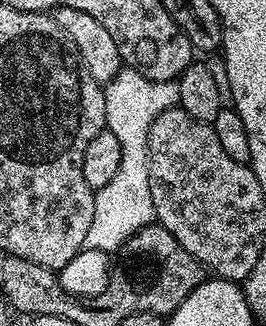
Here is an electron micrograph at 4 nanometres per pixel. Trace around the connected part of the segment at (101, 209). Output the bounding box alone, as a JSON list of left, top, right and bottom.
[85,68,179,252]

